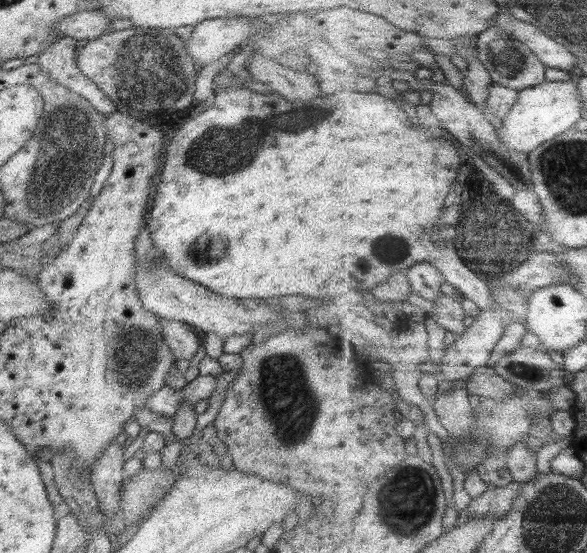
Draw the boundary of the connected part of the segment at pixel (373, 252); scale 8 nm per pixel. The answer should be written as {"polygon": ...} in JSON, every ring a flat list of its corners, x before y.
{"polygon":[[250,87,237,88,237,90,225,88,225,90,217,90,211,101,202,106,199,115,187,120,183,125,180,124,177,130,170,130,146,223,163,259,167,261,171,270,179,273,179,276,198,282,221,296,238,299,275,299,277,296,287,296,287,294,311,296,311,298,337,296,335,292,339,292,339,286,355,286,357,290,367,288,372,293,372,290,394,274,407,272,417,263,429,261,438,266,446,276,446,280,463,292,466,298,474,301,480,311,489,312,498,303,492,293,491,282,479,278,465,264,463,258,457,254,455,240,433,242,435,228,441,224,441,216,445,212,447,196,451,194,453,184,461,174,461,156,459,156,460,152,457,152,455,142,447,138,435,138,423,126,417,126,411,120,411,116,401,108,401,104,397,104,395,100,389,100,379,94,353,94,353,92,356,91,329,90,311,102,299,102,299,100,291,102,281,98,279,94,260,93,251,90]]}

